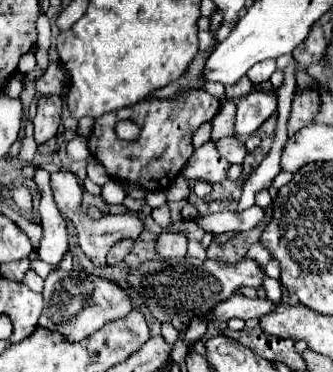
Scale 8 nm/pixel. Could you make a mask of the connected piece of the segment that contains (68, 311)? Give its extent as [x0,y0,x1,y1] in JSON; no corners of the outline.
[39,269,131,343]

